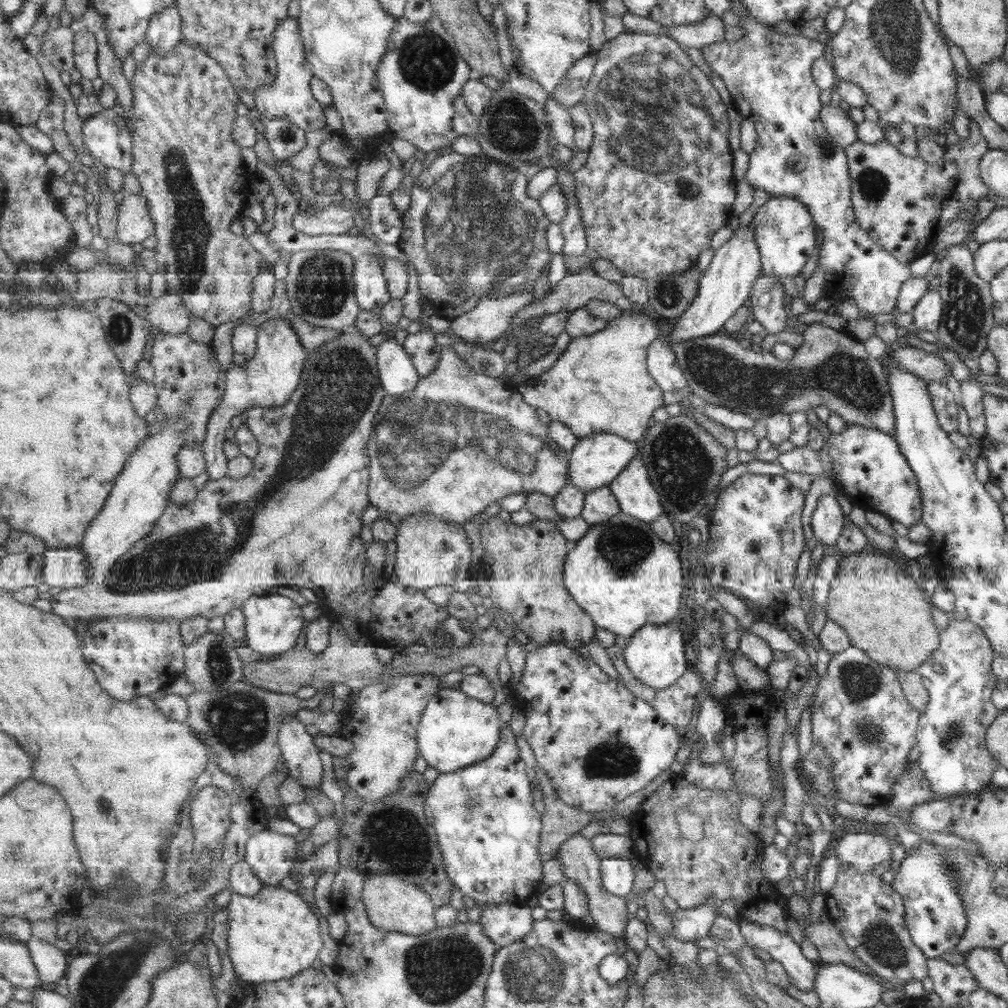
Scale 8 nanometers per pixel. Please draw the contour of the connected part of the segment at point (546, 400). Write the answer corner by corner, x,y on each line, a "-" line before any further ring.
622,312
622,315
611,321
603,330
598,330
595,334
572,338
572,341
569,343
567,350
559,356
558,362
551,367
551,370
544,372
537,379
527,379
517,385
517,389
521,391
521,394
524,394
525,402
528,402
531,406
535,408
541,408
552,421
559,421
565,423
572,431
573,434
576,434
579,438
589,437
592,434
618,434
623,438
631,441
642,442
644,436
648,433
651,425
653,424
653,414
657,408
663,408
665,405
664,401
664,390
657,384
655,378
652,377
652,374
649,374
648,369
648,348
653,341
657,340
659,336
659,328
657,324
647,316
647,314
633,314
633,312

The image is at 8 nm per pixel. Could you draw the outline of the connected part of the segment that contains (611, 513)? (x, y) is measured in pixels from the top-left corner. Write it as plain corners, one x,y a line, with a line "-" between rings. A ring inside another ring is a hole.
608,486
586,494
586,505
582,517
591,525
608,521
621,513
620,502

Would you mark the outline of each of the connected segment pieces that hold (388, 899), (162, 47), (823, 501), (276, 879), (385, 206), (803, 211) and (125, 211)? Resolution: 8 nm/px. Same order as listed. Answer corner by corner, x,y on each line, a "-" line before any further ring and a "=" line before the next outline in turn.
377,876
366,879
365,892
362,894
366,910
372,923
387,931
400,931
402,934
420,936
438,928
436,908
432,898
419,886
407,884
397,876
=
176,3
152,18
146,34
150,43
149,53
158,52
161,56
167,56
181,43
184,36
181,15
=
835,494
817,498
815,509
810,517
810,528
815,540
822,544
824,549
836,543
844,525
844,516
835,501
=
263,828
248,840
244,860
251,864
264,884
280,886
298,861
297,844
293,835
=
378,195
371,200
366,232
386,244
398,246
404,232
404,214
389,195
=
770,197
761,204
750,221
755,233
757,253
763,276
796,276
805,260
811,256
816,244
816,229
813,217
801,202
786,197
=
126,194
118,206
118,236
125,245
145,242
156,235
156,222
153,221
148,199
142,194

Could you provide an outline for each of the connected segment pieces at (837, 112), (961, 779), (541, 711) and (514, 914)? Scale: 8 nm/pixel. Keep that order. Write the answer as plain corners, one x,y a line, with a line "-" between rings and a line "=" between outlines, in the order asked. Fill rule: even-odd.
821,105
819,118
831,140
836,142
843,150
852,142
857,141
855,123
839,106
=
949,615
947,627
938,631
937,649
915,671
928,695
928,703
918,714
915,746
919,758
916,763
937,796
973,793
991,787
989,778
998,762
983,744
985,730
1001,714
989,700
996,684
990,670
991,661
992,651
981,629
-
934,664
941,665
943,674
933,672
=
566,645
538,646
527,654
521,682
512,688
519,696
526,717
523,736
540,766
552,780
563,802
604,815
627,796
641,792
675,762
683,738
651,704
637,697
622,681
611,679
591,658
583,658
=
503,903
484,906
480,923
485,935
500,947
529,936
533,932
533,914
527,904

